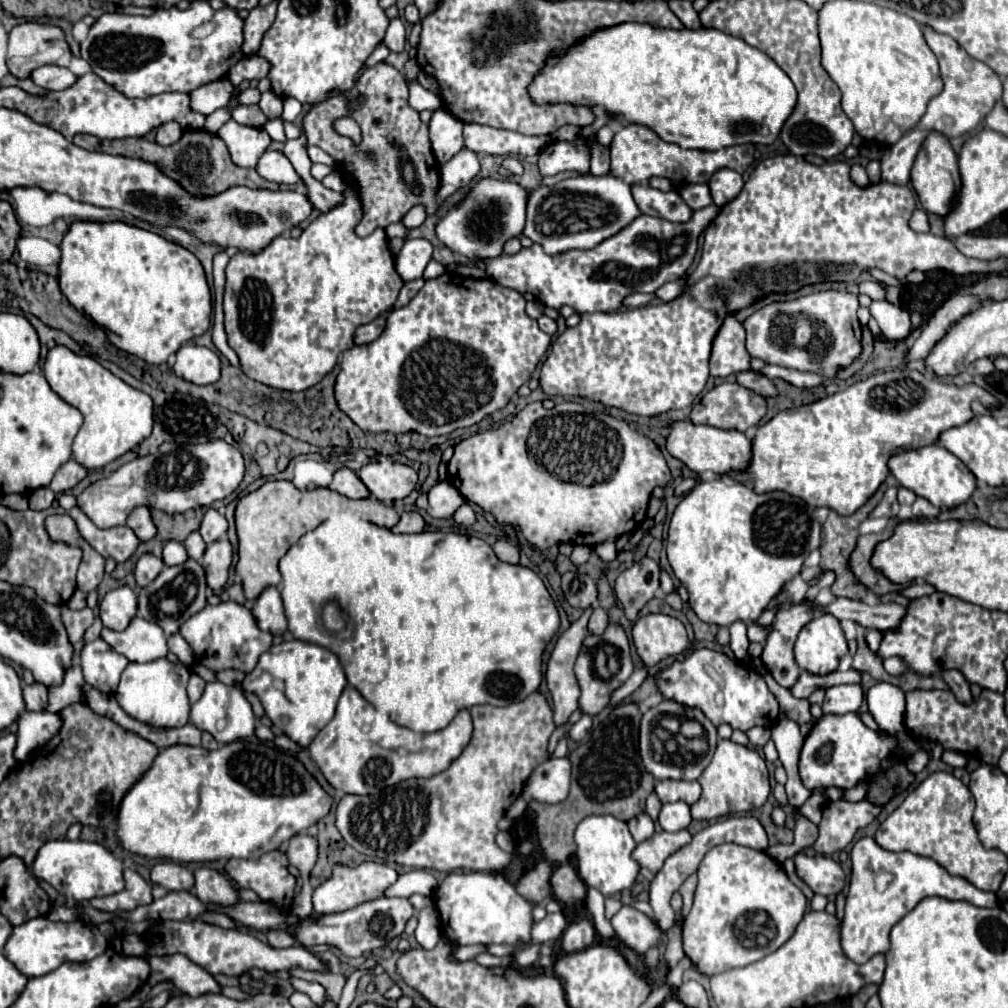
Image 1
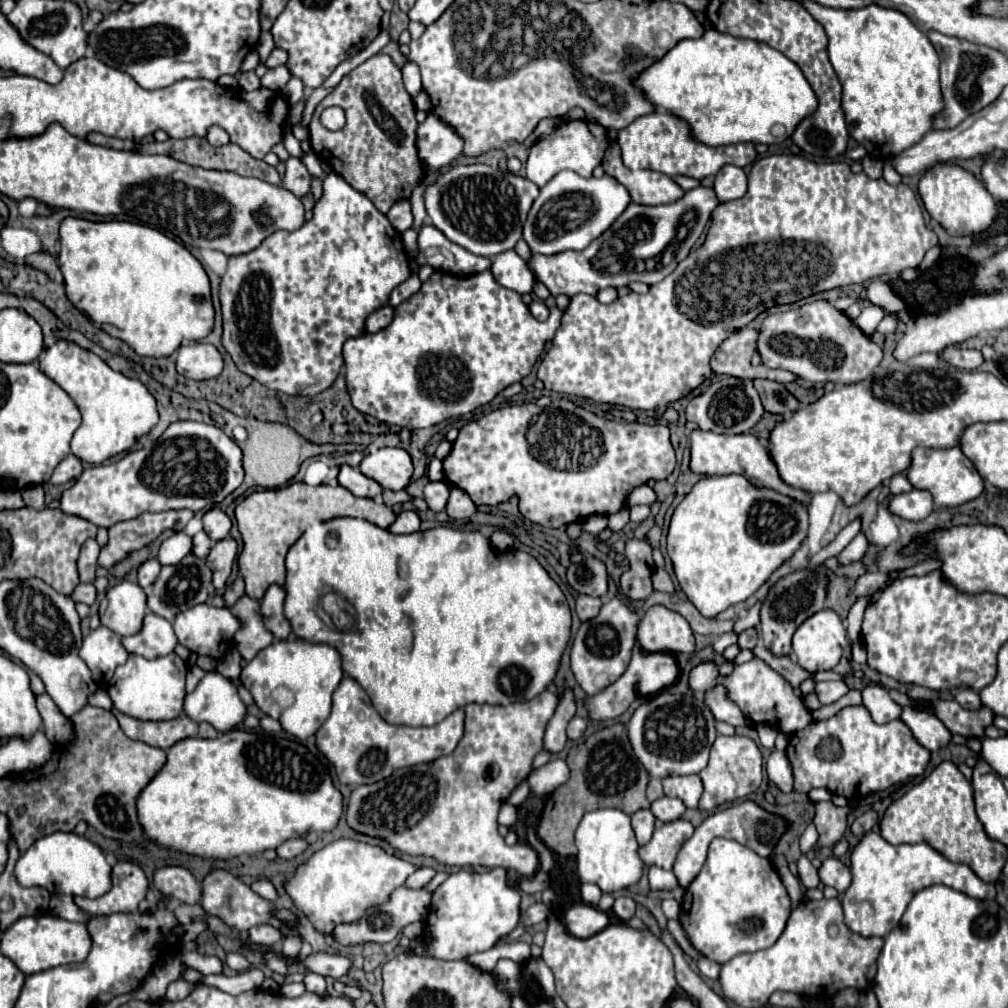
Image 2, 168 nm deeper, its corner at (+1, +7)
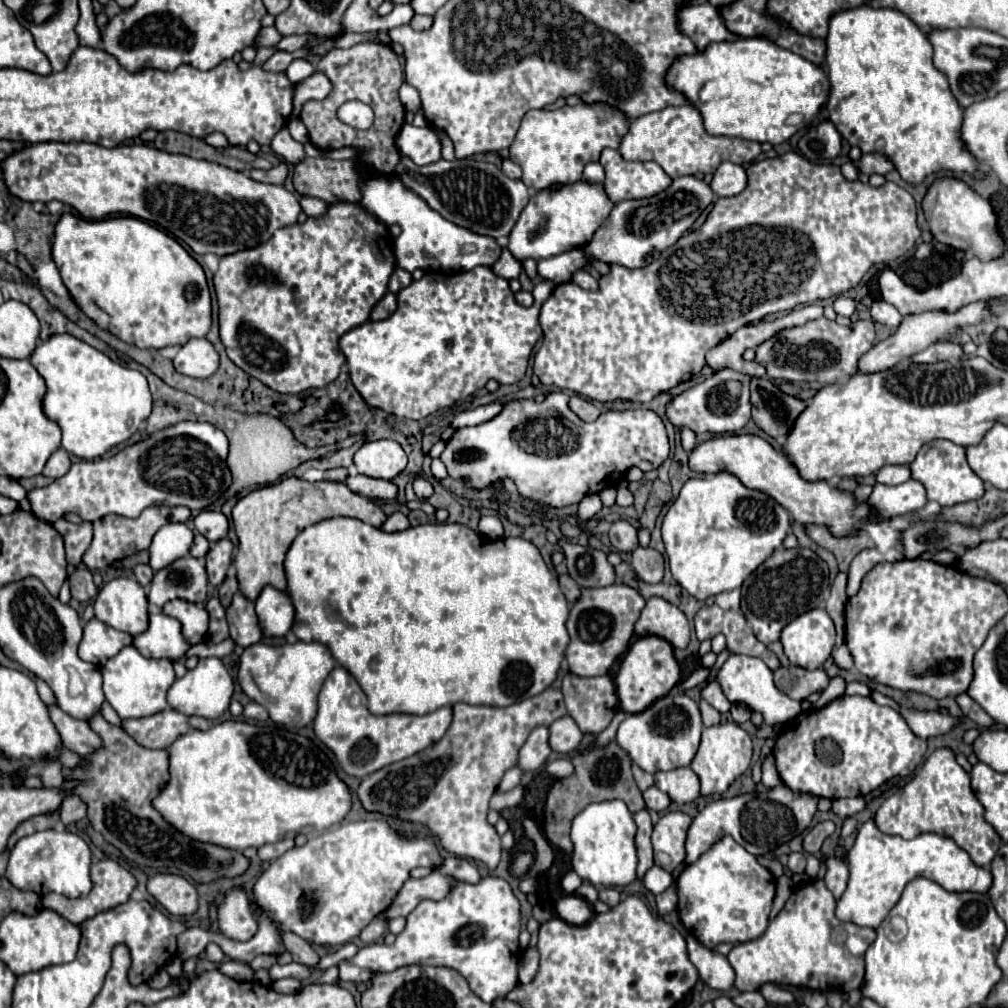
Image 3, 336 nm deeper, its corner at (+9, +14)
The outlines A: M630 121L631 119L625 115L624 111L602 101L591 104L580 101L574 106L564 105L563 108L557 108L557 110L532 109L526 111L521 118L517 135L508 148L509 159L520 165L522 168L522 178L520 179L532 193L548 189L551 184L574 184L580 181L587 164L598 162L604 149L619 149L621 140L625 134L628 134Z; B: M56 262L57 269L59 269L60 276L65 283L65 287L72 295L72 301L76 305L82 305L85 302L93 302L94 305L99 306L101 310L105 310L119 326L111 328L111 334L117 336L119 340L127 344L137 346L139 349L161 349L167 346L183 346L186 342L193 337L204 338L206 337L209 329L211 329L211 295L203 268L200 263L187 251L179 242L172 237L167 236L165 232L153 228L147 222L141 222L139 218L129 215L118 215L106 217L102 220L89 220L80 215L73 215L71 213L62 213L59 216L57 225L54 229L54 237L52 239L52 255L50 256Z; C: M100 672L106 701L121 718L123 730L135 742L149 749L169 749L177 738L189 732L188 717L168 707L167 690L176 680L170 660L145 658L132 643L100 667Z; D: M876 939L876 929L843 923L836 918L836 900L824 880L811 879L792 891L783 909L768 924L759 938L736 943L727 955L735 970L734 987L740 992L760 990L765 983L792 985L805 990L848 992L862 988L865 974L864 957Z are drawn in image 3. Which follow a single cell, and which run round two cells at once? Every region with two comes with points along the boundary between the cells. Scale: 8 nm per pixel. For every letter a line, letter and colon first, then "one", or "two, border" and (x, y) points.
A: one
B: one
C: two, border (167, 707), (150, 715), (127, 718), (122, 721)
D: one

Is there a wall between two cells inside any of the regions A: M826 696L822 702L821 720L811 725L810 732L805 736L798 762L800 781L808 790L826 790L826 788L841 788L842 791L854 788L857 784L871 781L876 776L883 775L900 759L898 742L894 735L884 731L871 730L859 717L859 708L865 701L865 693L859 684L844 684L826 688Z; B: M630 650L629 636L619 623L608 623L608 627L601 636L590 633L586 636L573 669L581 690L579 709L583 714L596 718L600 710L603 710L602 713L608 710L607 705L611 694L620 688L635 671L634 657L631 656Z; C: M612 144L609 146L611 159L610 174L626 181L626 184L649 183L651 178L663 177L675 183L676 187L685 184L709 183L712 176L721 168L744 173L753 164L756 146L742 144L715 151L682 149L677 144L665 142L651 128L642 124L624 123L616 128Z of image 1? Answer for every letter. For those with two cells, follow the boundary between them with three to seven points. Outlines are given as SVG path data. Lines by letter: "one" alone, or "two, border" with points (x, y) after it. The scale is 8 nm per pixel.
A: two, border (857, 713), (826, 713), (823, 715)
B: one
C: one

